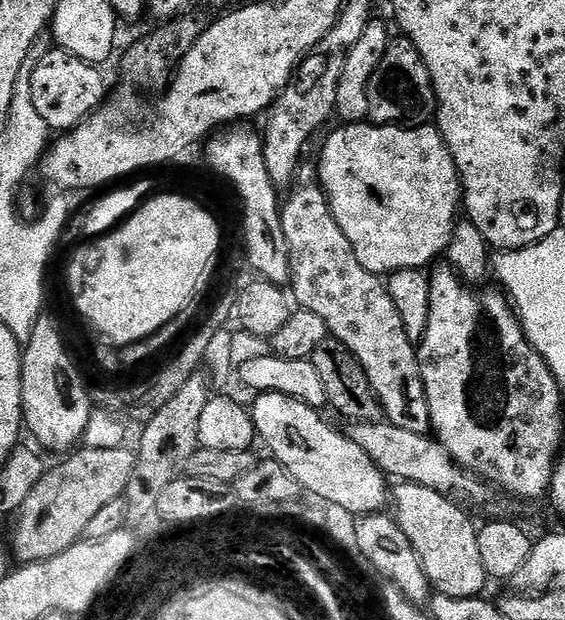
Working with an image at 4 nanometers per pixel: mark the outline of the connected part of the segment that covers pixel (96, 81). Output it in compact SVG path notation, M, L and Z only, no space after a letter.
M52 48L49 54L35 59L34 76L30 76L30 96L34 96L34 108L46 120L49 131L67 132L86 121L99 110L105 101L104 78L97 67L78 60L70 52Z

